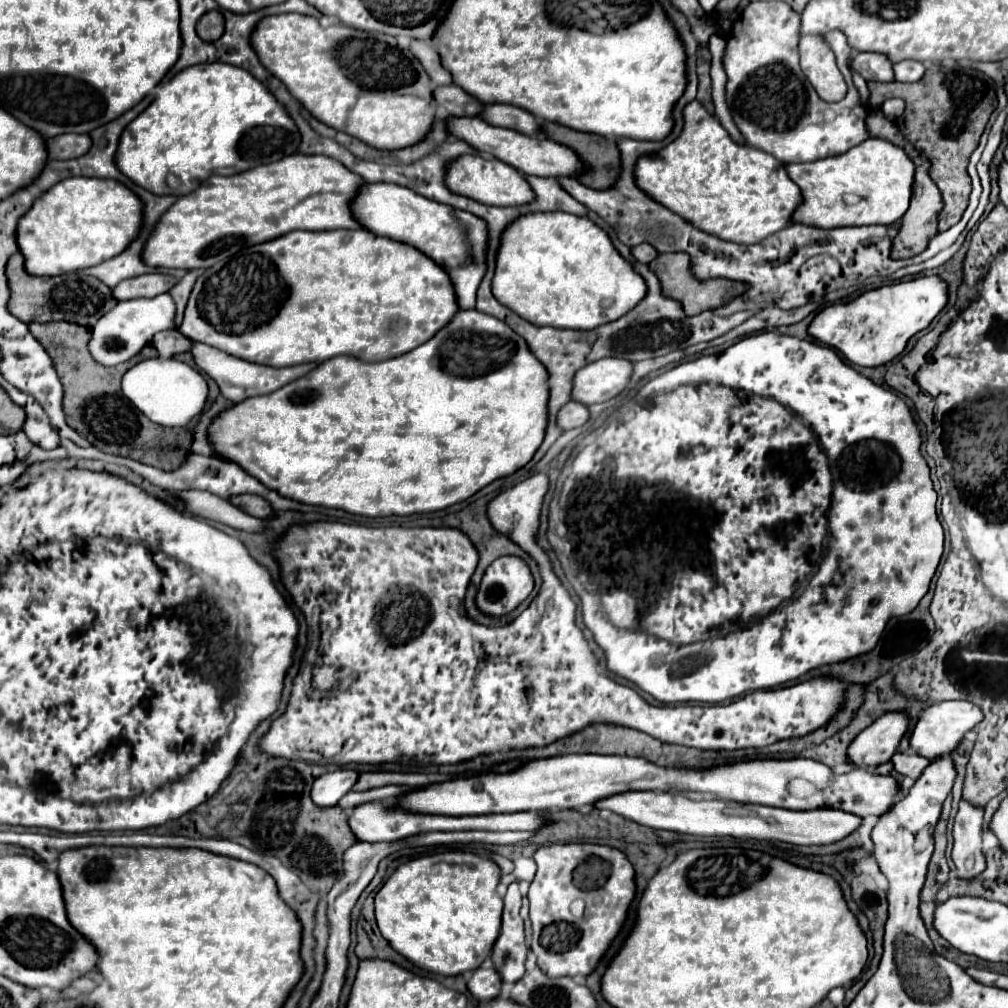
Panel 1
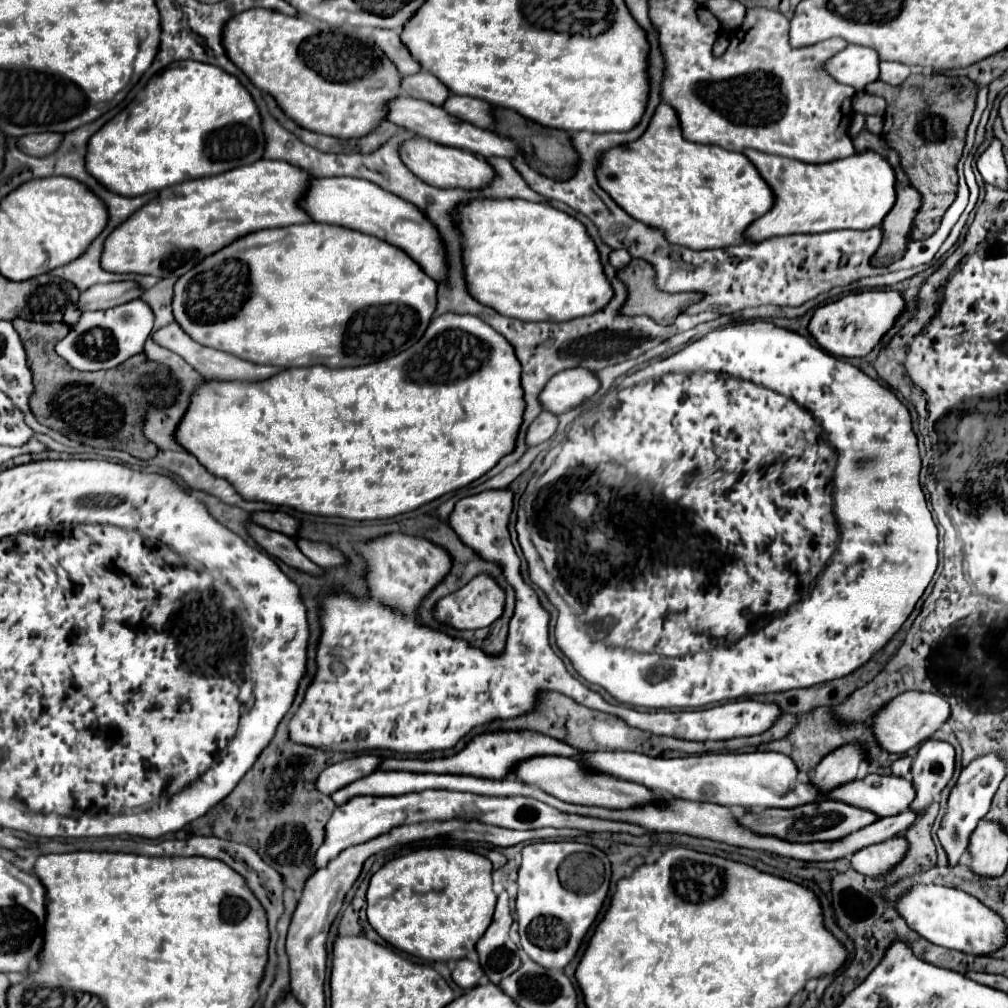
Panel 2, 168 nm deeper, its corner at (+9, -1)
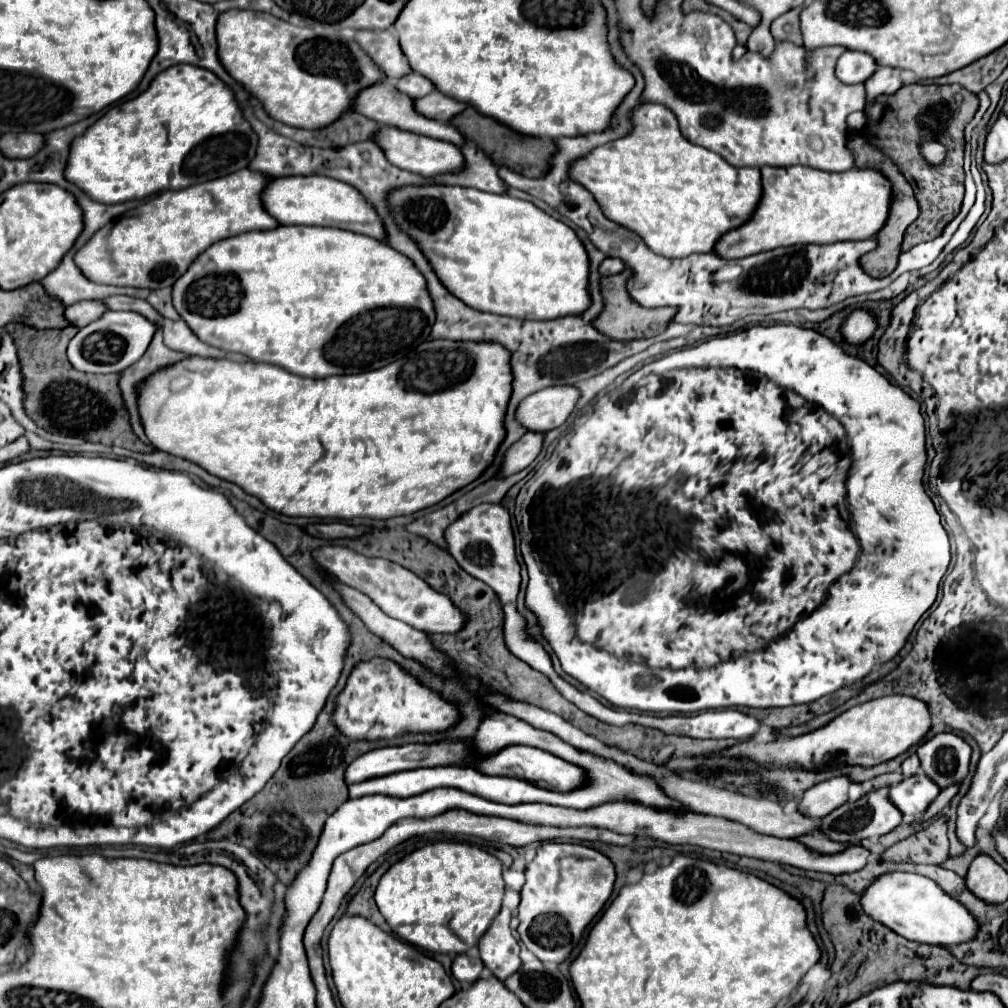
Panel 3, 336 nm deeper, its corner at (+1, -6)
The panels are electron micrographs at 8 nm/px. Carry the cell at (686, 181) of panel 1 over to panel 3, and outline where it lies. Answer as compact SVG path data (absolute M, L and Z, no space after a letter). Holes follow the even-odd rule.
M643 104L635 110L633 132L627 138L591 150L585 158L571 164L571 178L583 184L601 204L605 216L637 232L645 244L667 258L715 252L717 240L751 220L761 202L761 174L757 168L735 168L719 154L691 144L679 132L677 118L663 104Z

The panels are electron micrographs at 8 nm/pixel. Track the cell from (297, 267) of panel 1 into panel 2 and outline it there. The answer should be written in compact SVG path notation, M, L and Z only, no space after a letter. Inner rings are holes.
M303 223L293 227L281 227L281 229L265 229L265 231L253 231L241 239L235 239L233 243L225 245L221 251L205 257L193 271L187 271L181 275L173 289L173 315L175 321L181 325L181 329L195 339L201 345L221 349L225 353L233 353L241 359L249 359L253 363L265 363L265 365L277 365L277 367L311 367L311 365L325 365L325 367L355 367L355 365L367 365L373 361L389 359L411 345L415 345L417 339L425 333L425 329L431 323L433 311L437 305L437 283L405 251L373 237L365 235L347 227L339 225L323 225L323 223Z

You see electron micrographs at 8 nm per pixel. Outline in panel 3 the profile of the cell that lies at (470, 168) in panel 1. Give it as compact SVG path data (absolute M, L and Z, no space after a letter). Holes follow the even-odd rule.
M383 126L375 140L385 150L385 156L391 164L395 164L403 170L409 170L413 174L419 174L423 178L435 178L439 174L461 172L461 168L465 168L465 160L463 160L461 150L455 144L449 144L449 142L419 136L419 134L405 132L405 130L399 130L399 128L391 128L391 126Z

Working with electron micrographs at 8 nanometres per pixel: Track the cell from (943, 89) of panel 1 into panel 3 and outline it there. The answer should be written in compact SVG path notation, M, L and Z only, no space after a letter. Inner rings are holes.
M907 84L893 96L879 96L887 112L881 122L867 122L863 128L865 138L869 138L875 146L879 146L893 162L899 166L903 176L915 190L915 198L921 208L921 216L907 228L903 250L911 250L913 246L937 238L949 220L957 216L963 194L965 194L965 174L963 174L963 152L965 152L965 136L963 130L975 116L979 108L979 98L973 92L965 92L959 84L951 86L935 86L935 84ZM937 140L947 148L947 156L941 164L929 164L921 156L921 142Z

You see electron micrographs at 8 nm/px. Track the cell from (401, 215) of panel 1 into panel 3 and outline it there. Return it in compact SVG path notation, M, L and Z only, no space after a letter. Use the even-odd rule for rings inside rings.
M327 176L273 178L273 182L263 192L263 200L269 214L277 218L281 224L333 226L333 228L365 234L381 242L387 240L385 224L377 214L375 206L367 198L363 198L351 184L341 184L339 180L329 180Z

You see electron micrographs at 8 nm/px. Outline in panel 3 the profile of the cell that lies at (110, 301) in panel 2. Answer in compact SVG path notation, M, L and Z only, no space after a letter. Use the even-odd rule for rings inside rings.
M83 300L83 302L77 302L77 304L71 304L65 312L65 318L69 320L69 324L73 326L85 326L93 320L99 320L101 314L105 314L109 308L105 302L101 300Z

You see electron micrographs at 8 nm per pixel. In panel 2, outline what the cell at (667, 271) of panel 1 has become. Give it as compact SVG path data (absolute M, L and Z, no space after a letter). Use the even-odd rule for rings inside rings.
M631 259L631 263L627 267L617 271L617 277L625 285L625 289L627 289L627 299L625 299L623 307L621 307L621 313L627 315L627 317L647 315L647 317L651 317L659 325L671 325L675 321L675 317L685 311L685 307L689 307L691 303L701 299L701 295L697 295L697 293L669 295L669 293L657 291L657 287L653 287L653 267L649 267L649 263L645 263L643 259Z

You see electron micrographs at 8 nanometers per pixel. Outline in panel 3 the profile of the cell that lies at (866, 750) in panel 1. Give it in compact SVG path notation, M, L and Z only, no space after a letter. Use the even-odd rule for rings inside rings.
M835 776L825 782L819 782L803 794L799 810L803 814L809 814L811 818L823 818L829 812L833 812L837 806L847 802L849 786L851 780L847 776Z

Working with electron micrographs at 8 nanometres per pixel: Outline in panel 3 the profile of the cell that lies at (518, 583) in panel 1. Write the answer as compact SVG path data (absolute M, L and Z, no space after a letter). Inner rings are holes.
M321 546L313 550L313 558L339 582L367 594L387 616L403 620L405 624L417 630L423 630L427 634L435 634L435 632L455 634L461 632L461 628L465 628L467 624L465 622L467 614L459 610L445 594L435 592L421 578L417 578L413 572L401 568L395 562L389 562L385 558L369 558L347 546Z

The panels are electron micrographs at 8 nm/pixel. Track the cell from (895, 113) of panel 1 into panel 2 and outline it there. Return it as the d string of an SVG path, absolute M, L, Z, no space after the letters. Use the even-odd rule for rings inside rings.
M859 91L853 97L853 111L863 115L885 115L885 99Z

